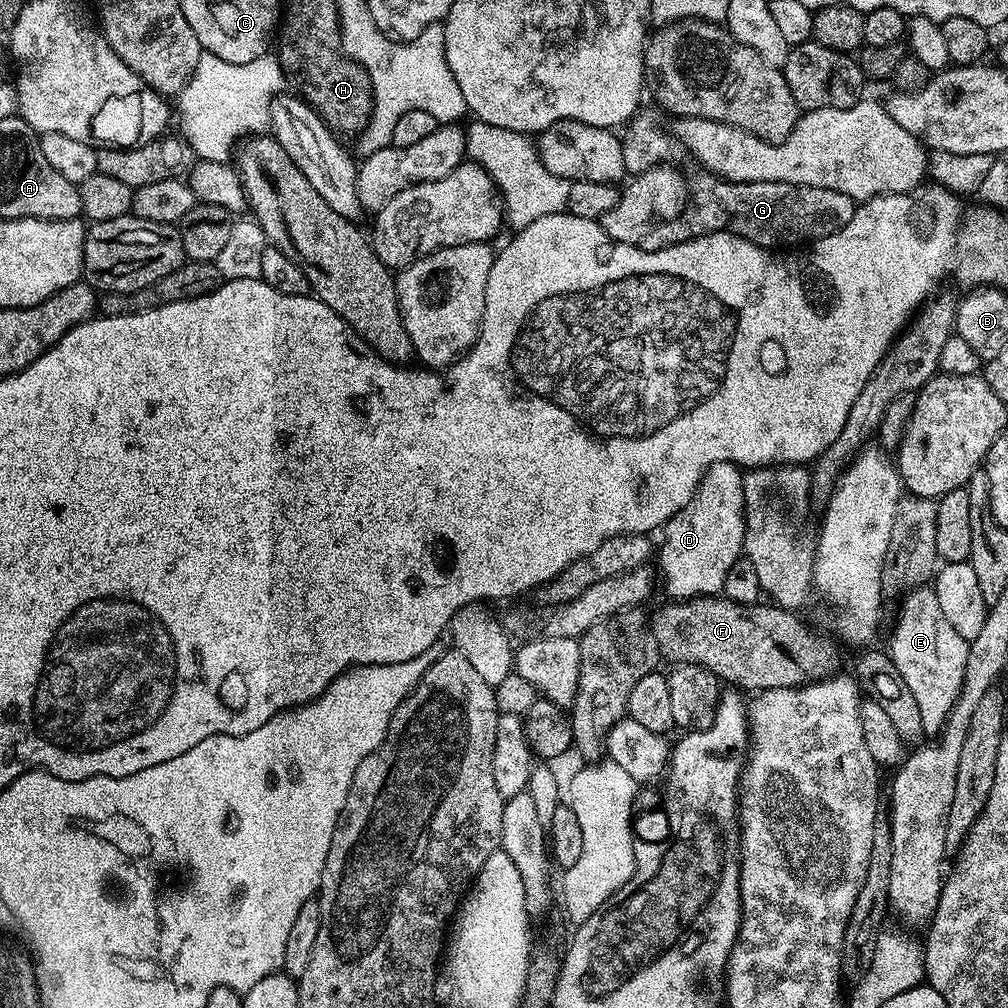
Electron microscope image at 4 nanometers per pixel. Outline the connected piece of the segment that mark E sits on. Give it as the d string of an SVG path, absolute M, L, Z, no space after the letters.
M935 587L913 588L900 602L900 613L892 628L892 641L886 648L898 674L902 674L902 682L906 682L914 693L918 710L922 710L925 733L939 734L949 723L964 685L969 641L964 640L962 634L950 626L950 618L942 614Z

